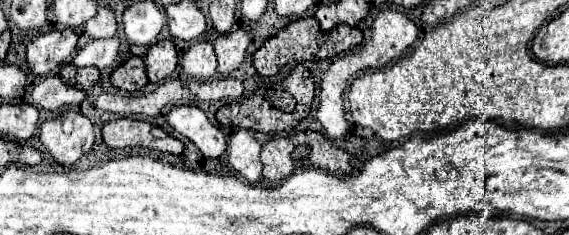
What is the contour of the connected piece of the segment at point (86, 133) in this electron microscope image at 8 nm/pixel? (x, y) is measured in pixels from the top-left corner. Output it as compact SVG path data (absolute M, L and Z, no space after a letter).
M65 111L43 123L41 143L53 155L55 161L71 165L93 149L93 125L79 111Z

